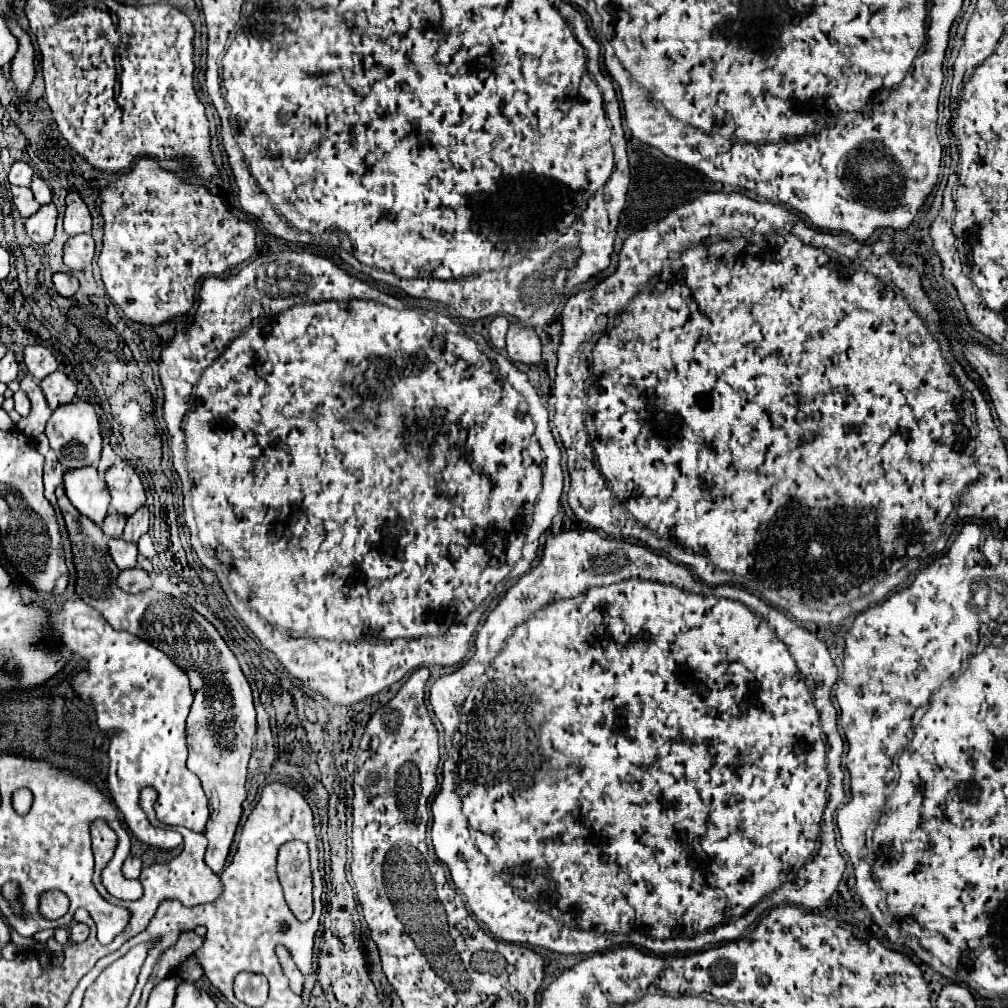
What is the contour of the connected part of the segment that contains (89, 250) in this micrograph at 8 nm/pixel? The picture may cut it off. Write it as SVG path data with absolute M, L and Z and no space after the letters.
M77 234L67 240L65 250L63 250L63 262L71 270L85 270L91 266L91 260L95 256L95 242L91 234Z

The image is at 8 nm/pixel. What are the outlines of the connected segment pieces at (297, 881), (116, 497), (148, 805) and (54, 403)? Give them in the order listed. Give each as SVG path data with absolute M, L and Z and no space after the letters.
M287 842L279 848L277 874L285 892L285 900L300 922L313 914L311 902L311 870L309 852L303 842Z
M127 462L113 464L107 474L105 482L111 492L111 510L123 518L129 518L129 514L135 514L139 506L145 506L145 490L143 484Z
M143 788L141 790L141 808L143 808L143 812L147 814L147 818L153 826L161 827L161 823L155 818L155 810L153 810L155 800L157 800L157 792L153 788Z
M53 372L45 380L41 380L41 390L47 398L47 404L51 410L55 410L61 404L69 404L75 398L75 384L63 374L63 372Z

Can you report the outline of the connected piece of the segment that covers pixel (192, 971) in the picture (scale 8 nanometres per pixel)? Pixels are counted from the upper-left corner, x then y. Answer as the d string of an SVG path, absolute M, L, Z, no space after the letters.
M195 954L191 958L187 958L187 962L183 966L179 966L177 976L181 980L189 980L189 982L197 982L203 976L203 968L199 966L199 962L195 962Z

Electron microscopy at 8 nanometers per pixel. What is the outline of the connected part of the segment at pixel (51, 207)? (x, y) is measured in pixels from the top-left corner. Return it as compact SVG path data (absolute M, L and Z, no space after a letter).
M45 204L41 206L39 212L25 220L25 230L33 242L49 244L55 234L55 220L57 220L55 204Z

